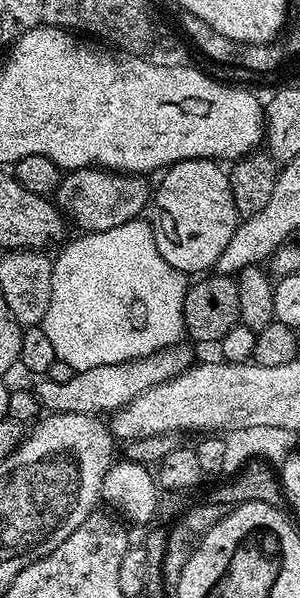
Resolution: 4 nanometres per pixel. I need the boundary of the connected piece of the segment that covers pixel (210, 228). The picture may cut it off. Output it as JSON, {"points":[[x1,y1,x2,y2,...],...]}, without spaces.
{"points":[[188,159,182,163,174,163,161,177,161,184,158,187,156,184,155,187,157,223,155,222,153,232,155,245,159,245,159,253,163,253,163,261,186,273,205,273,216,268,220,255,239,224,237,206,233,200,226,168,220,162,211,159]]}

